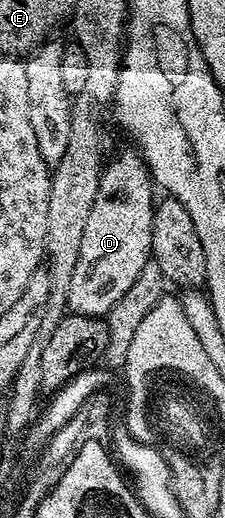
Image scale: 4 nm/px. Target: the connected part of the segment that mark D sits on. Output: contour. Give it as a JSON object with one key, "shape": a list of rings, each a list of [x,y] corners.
{"shape":[[[127,148],[101,168],[98,195],[86,218],[86,231],[82,231],[82,247],[78,247],[78,263],[74,263],[74,275],[70,275],[67,304],[78,315],[107,318],[152,256],[154,182],[144,158],[135,148]]]}

